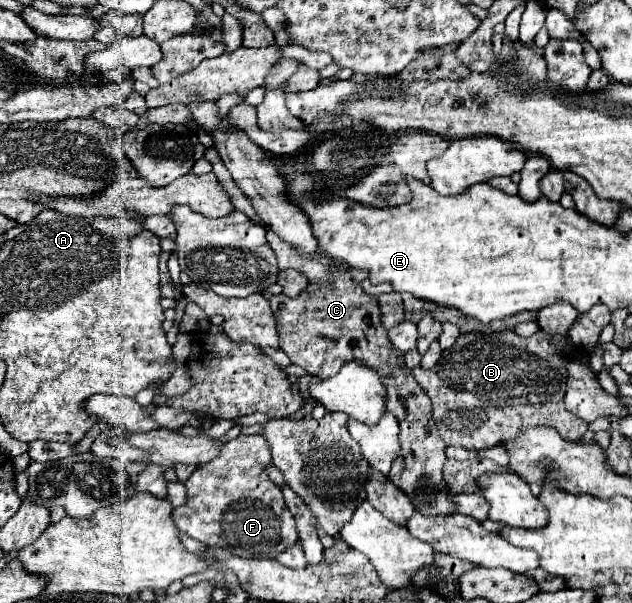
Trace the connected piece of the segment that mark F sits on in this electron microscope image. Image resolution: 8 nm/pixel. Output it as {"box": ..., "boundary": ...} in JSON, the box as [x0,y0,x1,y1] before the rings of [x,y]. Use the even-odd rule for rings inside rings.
{"box":[173,435,297,559],"boundary":[[[239,435],[233,441],[221,445],[219,455],[213,461],[199,465],[193,471],[193,475],[185,481],[187,503],[173,509],[175,525],[183,525],[183,533],[187,533],[189,537],[193,537],[205,545],[211,545],[211,547],[223,547],[231,553],[237,553],[239,557],[263,559],[263,557],[275,557],[277,553],[285,551],[287,547],[291,547],[297,541],[297,529],[295,529],[293,515],[285,507],[281,489],[277,485],[273,485],[273,481],[269,481],[269,477],[265,473],[265,467],[269,463],[271,463],[269,447],[263,441],[263,437],[259,437],[259,435]]]}

